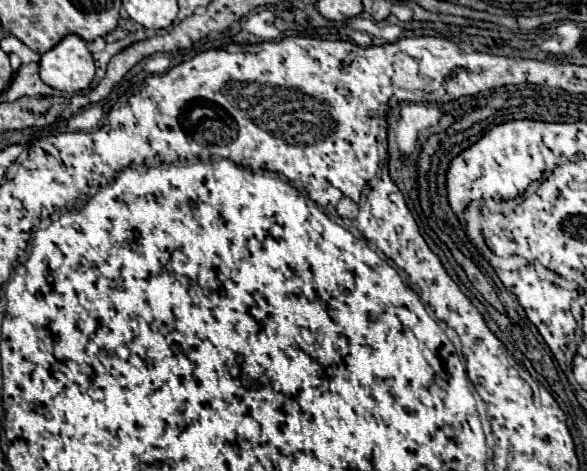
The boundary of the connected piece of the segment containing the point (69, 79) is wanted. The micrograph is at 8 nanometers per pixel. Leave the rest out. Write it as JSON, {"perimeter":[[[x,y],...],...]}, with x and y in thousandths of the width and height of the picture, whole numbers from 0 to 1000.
{"perimeter":[[[133,74],[109,79],[68,125],[72,172],[99,193],[140,193],[157,176],[160,155],[157,113],[150,108],[147,87]]]}

